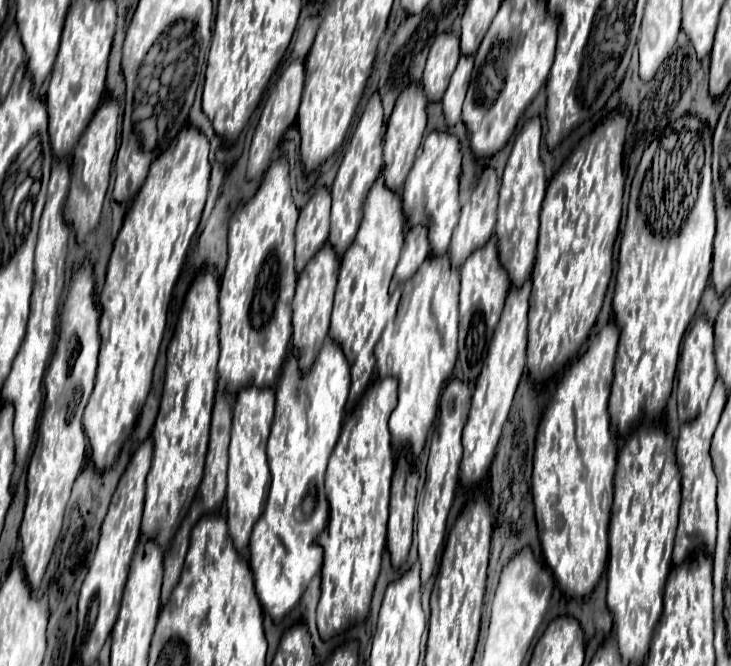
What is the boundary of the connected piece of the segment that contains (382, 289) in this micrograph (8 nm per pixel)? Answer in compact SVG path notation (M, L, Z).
M379 174L379 180L375 180L371 192L367 192L367 200L363 202L363 220L359 224L359 232L355 234L351 248L347 248L341 258L329 328L329 338L343 348L351 366L349 406L361 398L371 380L375 366L375 344L379 342L387 320L395 316L399 304L399 296L391 292L391 280L405 232L407 218L403 212L403 200L401 196L395 196L395 192L387 192L387 188L383 188L383 176Z

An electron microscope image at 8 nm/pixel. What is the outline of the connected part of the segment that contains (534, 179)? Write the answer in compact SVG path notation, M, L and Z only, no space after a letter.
M533 116L521 126L513 142L513 148L503 172L501 190L499 190L499 212L497 212L495 236L499 240L501 262L509 274L511 284L517 288L525 282L525 278L533 270L535 246L539 236L539 210L547 188L539 146L541 146L541 124L539 124L539 118Z

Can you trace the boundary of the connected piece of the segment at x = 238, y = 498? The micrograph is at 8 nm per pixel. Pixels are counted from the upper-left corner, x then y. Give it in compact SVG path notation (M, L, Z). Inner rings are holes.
M243 388L243 392L237 394L237 402L233 408L225 508L227 508L229 536L233 538L233 544L239 552L243 552L249 544L251 528L263 512L269 490L271 478L269 478L265 446L273 422L273 406L275 406L275 392L271 388Z

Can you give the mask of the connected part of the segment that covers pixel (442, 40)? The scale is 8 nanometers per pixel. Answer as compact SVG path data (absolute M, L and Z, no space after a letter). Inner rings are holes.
M443 32L431 44L423 72L423 86L429 102L441 100L459 56L459 34L455 32Z

